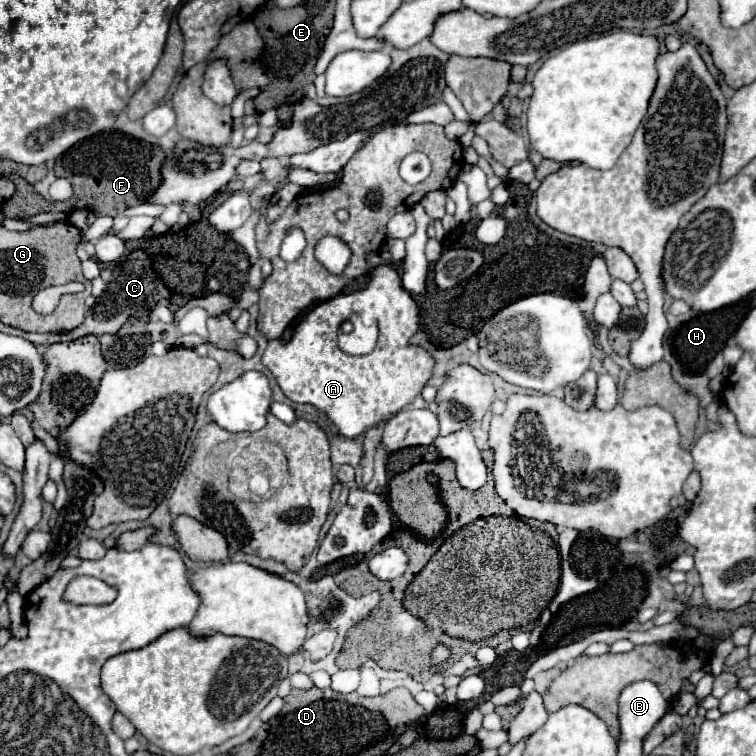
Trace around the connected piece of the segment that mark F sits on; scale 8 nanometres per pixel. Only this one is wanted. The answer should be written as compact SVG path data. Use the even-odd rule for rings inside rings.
M119 131L93 135L71 147L55 163L55 175L69 179L73 185L71 199L57 205L47 205L37 193L33 193L33 187L27 181L17 175L9 175L9 179L15 183L15 193L1 205L1 213L11 219L25 219L41 211L97 209L101 215L115 217L123 211L123 207L135 207L157 191L157 185L161 185L161 165L165 163L165 157L167 155L161 147L133 139Z

